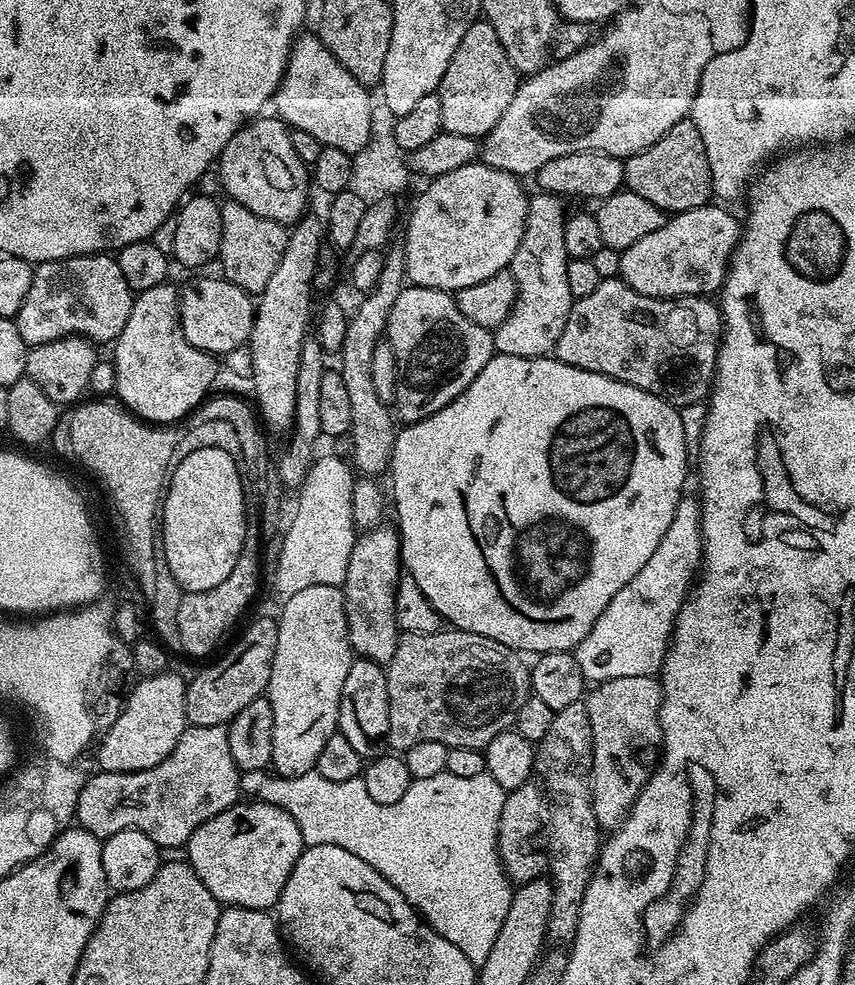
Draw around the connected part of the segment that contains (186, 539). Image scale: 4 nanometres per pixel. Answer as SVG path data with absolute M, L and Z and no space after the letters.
M196 452L176 472L168 499L168 564L172 564L172 572L176 572L184 592L214 590L234 570L234 562L242 554L242 542L246 542L246 522L240 516L242 489L243 484L236 484L236 468L232 468L232 460L224 452Z

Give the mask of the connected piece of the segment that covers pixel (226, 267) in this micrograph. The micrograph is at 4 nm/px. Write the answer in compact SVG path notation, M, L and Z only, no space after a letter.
M225 199L220 204L222 214L222 246L218 257L219 271L223 279L229 280L243 292L259 294L263 292L266 282L270 282L282 254L286 250L289 229L270 218L262 218L237 200Z

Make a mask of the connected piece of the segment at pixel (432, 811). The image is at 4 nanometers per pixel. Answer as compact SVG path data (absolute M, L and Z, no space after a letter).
M268 768L246 771L242 776L244 781L241 785L241 793L245 797L259 798L261 801L272 803L274 806L288 811L290 817L294 818L294 822L298 824L305 845L329 844L330 846L342 846L342 850L350 850L350 854L362 858L362 862L370 862L370 866L374 866L374 870L378 870L378 874L382 874L382 878L386 878L386 882L390 882L390 886L394 886L394 890L398 890L402 894L402 898L406 898L406 902L410 902L410 906L420 913L422 919L435 932L442 934L442 938L446 938L446 942L454 942L454 946L458 946L458 950L462 950L462 954L466 954L466 958L470 958L472 964L479 966L486 962L490 950L494 950L498 930L502 930L502 921L506 919L506 910L510 910L510 902L514 891L512 881L505 876L504 867L500 865L500 854L496 848L498 818L502 814L502 802L506 793L502 786L498 786L498 782L494 782L494 778L488 776L487 771L482 774L474 774L474 778L458 778L458 774L443 772L442 774L434 774L434 778L413 780L406 790L406 794L402 794L402 798L393 804L374 802L374 798L370 798L370 794L366 794L366 786L360 776L350 778L350 782L330 782L330 778L322 778L313 770L301 776L277 778L273 771Z

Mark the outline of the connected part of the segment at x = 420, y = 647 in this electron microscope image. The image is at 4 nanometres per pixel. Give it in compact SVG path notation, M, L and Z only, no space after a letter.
M441 630L434 634L404 634L394 650L394 658L386 665L388 697L390 698L390 726L387 747L403 754L417 742L442 742L448 748L470 746L485 749L498 734L509 731L516 723L522 702L530 695L530 668L525 657L512 648L459 630Z

